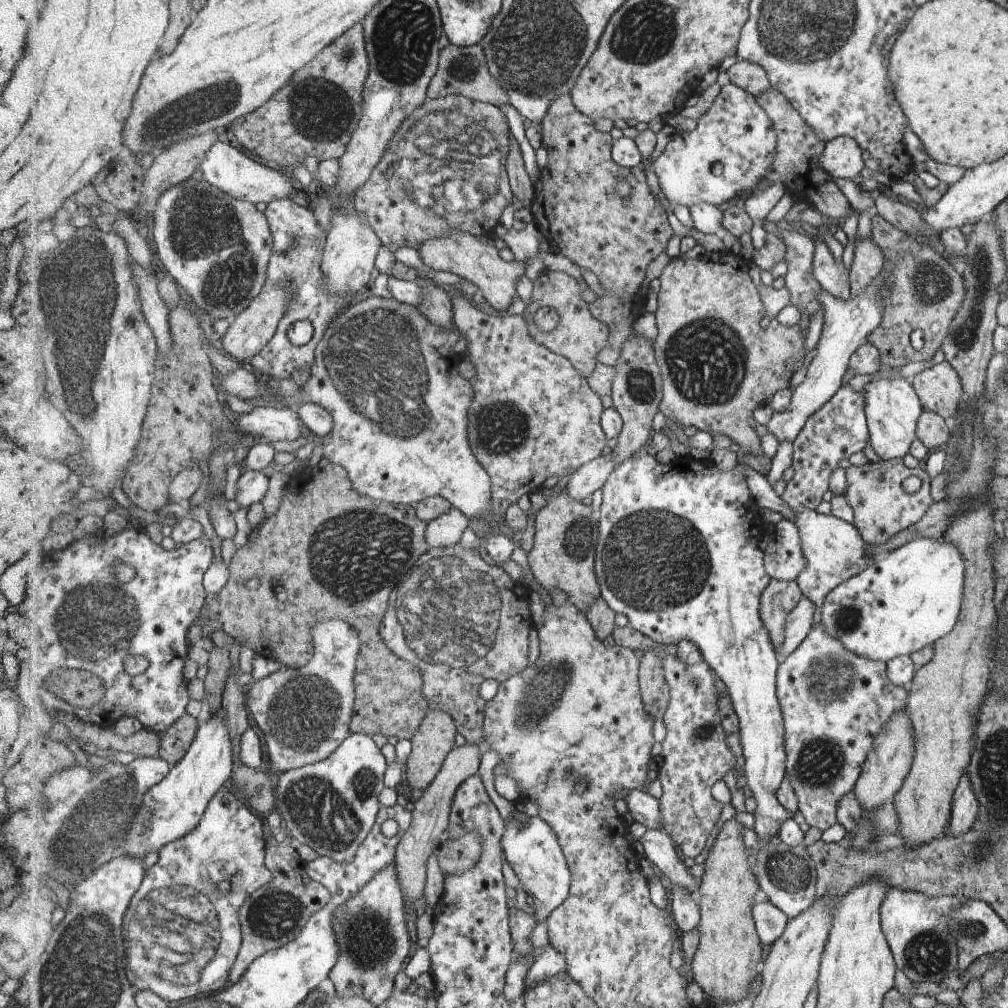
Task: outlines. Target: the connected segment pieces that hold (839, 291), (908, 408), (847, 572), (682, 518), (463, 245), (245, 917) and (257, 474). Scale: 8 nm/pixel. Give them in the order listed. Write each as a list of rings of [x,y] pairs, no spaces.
[[[820,237],[815,243],[812,277],[835,298],[849,300],[852,297],[850,273],[833,258],[829,245]]]
[[[877,376],[865,385],[866,415],[870,430],[870,446],[880,460],[901,459],[911,446],[915,436],[917,419],[923,405],[910,379],[899,376]]]
[[[805,509],[796,515],[801,542],[808,565],[796,580],[804,592],[817,607],[822,607],[828,594],[839,584],[861,574],[871,566],[873,558],[868,555],[870,543],[854,525],[832,515],[817,514],[815,509]]]
[[[648,445],[639,449],[635,454],[621,463],[609,477],[603,488],[603,501],[598,517],[600,521],[600,539],[596,546],[596,573],[599,579],[600,589],[609,606],[617,612],[624,614],[629,624],[651,637],[660,647],[677,646],[682,640],[688,640],[699,647],[704,660],[707,661],[720,680],[727,686],[734,708],[740,716],[741,742],[744,745],[744,760],[746,782],[752,791],[753,798],[757,802],[754,812],[756,816],[757,834],[765,842],[772,842],[772,836],[779,836],[780,828],[784,826],[784,820],[794,818],[794,815],[785,808],[778,799],[778,792],[786,777],[788,752],[786,751],[786,732],[784,714],[780,698],[778,696],[778,671],[780,670],[779,658],[776,656],[776,646],[773,644],[771,633],[765,626],[761,616],[761,597],[772,577],[768,575],[764,565],[764,551],[759,548],[759,541],[765,532],[768,531],[768,524],[760,514],[760,507],[752,497],[747,479],[739,472],[748,466],[737,464],[731,471],[721,471],[709,461],[696,460],[691,456],[675,458],[666,464],[661,464],[655,455],[647,452]]]
[[[457,229],[449,236],[426,240],[418,252],[422,262],[429,268],[457,274],[475,284],[483,292],[487,302],[497,311],[506,311],[509,308],[513,297],[517,295],[517,290],[515,290],[517,278],[521,274],[526,275],[527,266],[523,261],[505,262],[499,256],[494,240],[488,236],[488,231],[474,236]]]
[[[293,842],[289,844],[291,846],[268,846],[266,864],[269,864],[275,880],[269,886],[257,890],[242,906],[240,919],[244,943],[230,974],[231,984],[239,983],[245,971],[257,958],[295,940],[312,916],[326,907],[332,899],[332,892],[323,883],[314,881],[308,875],[307,863],[299,856],[296,844],[295,848]]]
[[[243,468],[236,486],[235,500],[238,508],[248,510],[253,503],[258,503],[265,498],[267,490],[269,490],[269,477],[261,471]]]

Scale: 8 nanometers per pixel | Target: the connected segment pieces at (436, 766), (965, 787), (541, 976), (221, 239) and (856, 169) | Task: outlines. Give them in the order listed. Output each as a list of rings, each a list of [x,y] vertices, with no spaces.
[[[430,710],[412,738],[412,751],[405,766],[405,779],[410,788],[425,791],[443,768],[445,759],[455,750],[458,728],[456,720],[445,711]]]
[[[961,776],[961,784],[957,784],[957,792],[954,790],[952,796],[951,816],[943,834],[961,836],[972,827],[979,811],[979,804],[975,793],[969,788],[967,776]]]
[[[551,944],[547,945],[546,951],[532,964],[526,976],[525,994],[527,989],[535,988],[539,983],[557,976],[563,970],[567,970],[565,955]]]
[[[193,178],[186,180],[184,183],[172,186],[165,194],[161,195],[153,218],[155,220],[153,229],[154,241],[158,248],[157,259],[160,270],[167,270],[173,276],[174,280],[178,283],[178,286],[185,289],[186,292],[195,299],[201,313],[208,320],[225,318],[231,322],[263,292],[264,286],[267,283],[267,280],[269,280],[268,264],[272,258],[274,238],[268,223],[268,217],[265,213],[259,212],[257,206],[251,204],[249,201],[239,200],[233,198],[233,196],[229,196],[226,192],[213,186],[205,179],[195,180],[195,178]]]
[[[838,136],[826,143],[820,163],[835,180],[857,180],[865,168],[862,146],[856,138]]]

